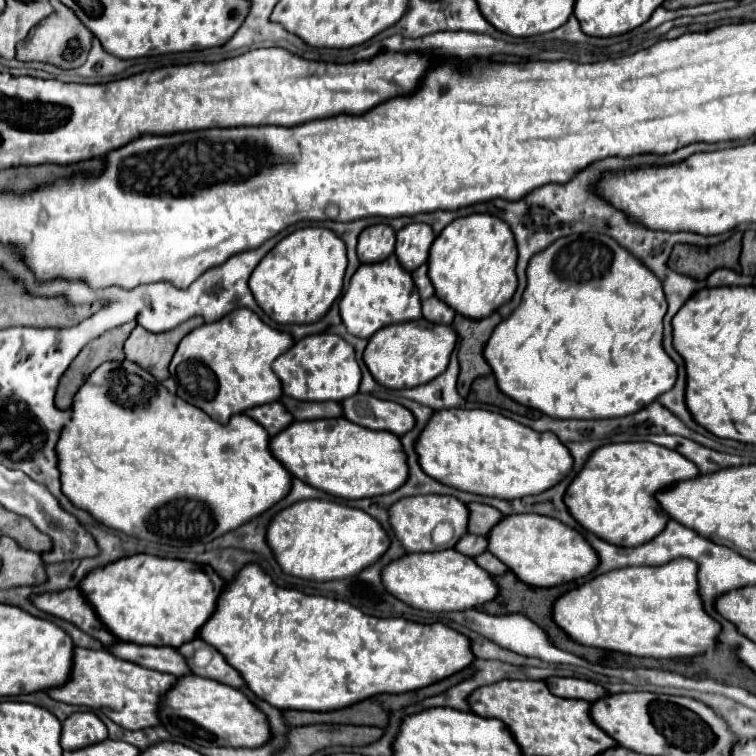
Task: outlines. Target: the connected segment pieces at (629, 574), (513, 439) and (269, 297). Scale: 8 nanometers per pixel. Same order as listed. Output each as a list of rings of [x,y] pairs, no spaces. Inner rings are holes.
[[[673,560],[673,564],[665,564],[661,568],[623,568],[621,572],[599,574],[579,588],[563,594],[553,606],[553,620],[579,644],[657,660],[699,656],[713,648],[721,636],[721,624],[703,610],[697,564],[691,560]]]
[[[481,408],[435,412],[415,448],[421,468],[441,484],[501,500],[541,494],[559,484],[573,468],[569,448],[553,432],[535,432],[503,414]]]
[[[307,226],[285,236],[255,268],[249,288],[261,310],[277,324],[319,322],[343,292],[347,252],[343,240],[327,228]]]

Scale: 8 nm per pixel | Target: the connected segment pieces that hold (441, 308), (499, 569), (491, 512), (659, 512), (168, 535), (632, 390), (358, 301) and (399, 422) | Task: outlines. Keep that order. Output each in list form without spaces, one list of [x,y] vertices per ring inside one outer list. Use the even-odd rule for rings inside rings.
[[[433,296],[433,300],[425,300],[423,302],[423,318],[427,318],[429,322],[435,322],[435,324],[451,324],[453,322],[453,316],[455,316],[453,308],[449,308],[437,296]]]
[[[485,552],[485,554],[477,556],[475,560],[477,560],[477,564],[481,564],[481,568],[491,572],[491,576],[501,576],[501,574],[509,572],[509,568],[499,558],[495,558],[491,552]]]
[[[467,504],[469,506],[469,532],[475,536],[489,536],[491,528],[495,524],[499,524],[505,516],[493,508],[493,506],[485,506],[485,504]]]
[[[651,442],[605,444],[589,456],[583,470],[571,482],[565,494],[565,504],[585,530],[609,540],[611,544],[633,548],[659,536],[669,522],[669,514],[661,508],[655,494],[681,480],[693,480],[697,476],[699,468],[669,448]]]
[[[123,360],[123,362],[105,362],[101,364],[79,388],[75,400],[73,400],[73,416],[71,422],[63,428],[61,440],[57,442],[57,454],[59,454],[59,468],[61,468],[61,488],[65,496],[77,504],[77,508],[87,510],[97,522],[125,532],[127,536],[135,536],[139,540],[149,540],[149,542],[161,542],[161,544],[171,544],[171,546],[191,546],[191,544],[207,544],[231,530],[237,530],[239,526],[251,522],[253,518],[261,516],[265,510],[275,506],[279,500],[283,500],[291,492],[293,476],[289,470],[273,456],[269,448],[269,434],[261,424],[251,420],[245,414],[237,414],[229,420],[227,426],[217,424],[211,420],[205,412],[199,408],[187,404],[179,396],[167,392],[159,382],[149,382],[149,372],[139,368],[137,364]]]
[[[571,234],[557,242],[553,242],[543,252],[537,252],[527,268],[527,288],[523,292],[523,300],[519,308],[505,320],[499,322],[499,326],[493,330],[487,346],[485,346],[485,360],[493,370],[493,376],[497,380],[497,386],[503,394],[513,398],[515,402],[541,410],[547,416],[553,418],[579,418],[579,420],[593,420],[593,418],[619,418],[633,412],[639,412],[641,408],[655,402],[661,394],[665,394],[669,388],[673,388],[677,380],[677,364],[665,354],[663,350],[663,316],[667,312],[667,300],[665,292],[661,288],[661,282],[641,260],[637,260],[631,252],[627,252],[623,246],[619,246],[613,238],[607,234]]]
[[[389,256],[387,260],[375,264],[361,264],[353,274],[347,292],[343,294],[339,308],[349,334],[359,338],[371,338],[377,330],[389,324],[421,318],[421,298],[413,284],[411,272],[407,272],[395,256]]]
[[[357,394],[341,402],[345,418],[371,430],[387,430],[397,436],[407,434],[415,426],[415,416],[401,404],[379,400],[371,394]]]

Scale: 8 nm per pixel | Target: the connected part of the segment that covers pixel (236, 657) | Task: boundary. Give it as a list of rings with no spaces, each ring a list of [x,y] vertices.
[[[255,562],[245,564],[239,574],[225,584],[215,612],[199,630],[199,638],[225,656],[257,698],[279,710],[327,712],[383,692],[401,694],[417,690],[463,670],[469,666],[469,660],[473,660],[469,640],[441,622],[415,624],[405,618],[365,616],[349,602],[281,588]]]

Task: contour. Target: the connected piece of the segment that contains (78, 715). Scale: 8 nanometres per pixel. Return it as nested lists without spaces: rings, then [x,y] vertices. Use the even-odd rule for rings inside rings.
[[[75,712],[63,722],[63,750],[79,750],[103,740],[107,740],[107,728],[93,712]]]

